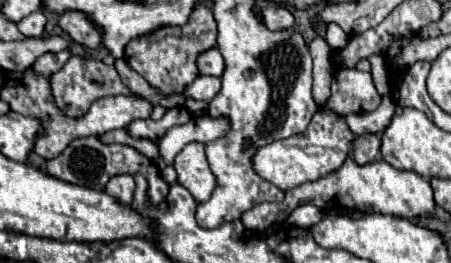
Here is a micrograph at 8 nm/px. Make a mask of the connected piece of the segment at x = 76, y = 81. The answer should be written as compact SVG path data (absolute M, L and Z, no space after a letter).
M71 56L69 62L59 72L51 74L51 90L53 90L57 106L67 116L73 116L73 118L83 116L89 110L89 106L103 96L131 94L123 86L123 82L121 82L121 78L113 66L107 66L107 64L103 64L99 60L91 60L91 58L79 58L79 56Z

